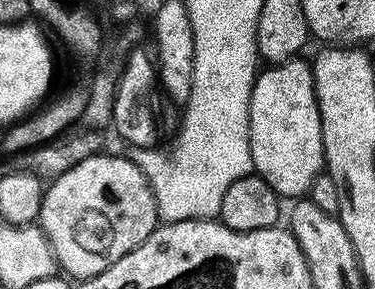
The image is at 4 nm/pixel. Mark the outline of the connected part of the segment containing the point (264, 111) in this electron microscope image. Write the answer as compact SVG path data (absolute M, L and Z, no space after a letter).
M296 56L290 62L271 64L256 77L249 112L249 148L254 173L273 188L280 199L299 200L313 180L324 173L321 112L315 95L315 76L310 61Z

